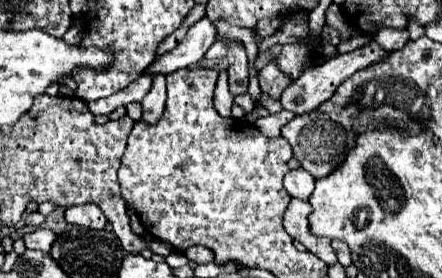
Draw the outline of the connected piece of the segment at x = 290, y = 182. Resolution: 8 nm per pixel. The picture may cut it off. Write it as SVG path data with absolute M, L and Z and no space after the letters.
M301 167L285 175L285 189L289 191L291 197L307 199L313 193L313 187L315 187L315 179Z

